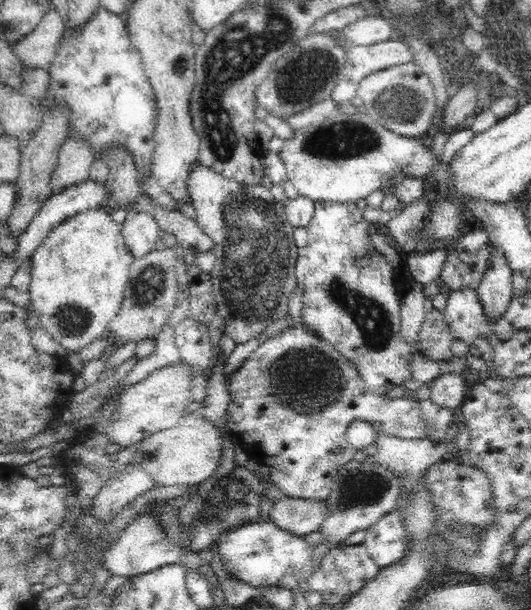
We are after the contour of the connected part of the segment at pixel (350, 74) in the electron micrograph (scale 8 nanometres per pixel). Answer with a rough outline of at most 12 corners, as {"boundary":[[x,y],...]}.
{"boundary":[[396,36],[372,46],[350,45],[331,100],[346,109],[363,78],[412,61]]}

